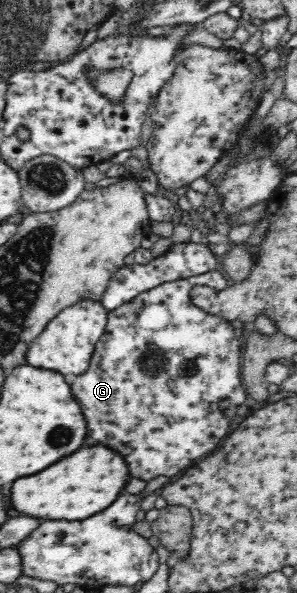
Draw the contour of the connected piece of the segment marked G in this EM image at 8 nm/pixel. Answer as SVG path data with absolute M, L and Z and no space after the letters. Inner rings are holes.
M209 270L205 274L199 274L199 276L192 276L175 282L164 282L157 288L138 294L131 302L119 305L109 311L104 333L101 334L97 342L89 370L85 374L73 378L73 382L71 382L71 390L75 394L75 398L79 400L79 404L83 408L83 414L87 418L87 426L89 426L89 440L91 442L89 444L85 442L85 446L91 446L93 442L97 442L97 444L105 444L105 446L117 450L125 458L131 478L139 478L148 482L157 476L170 478L181 473L183 468L188 468L190 464L194 464L194 462L199 460L200 456L205 457L210 451L217 448L221 438L227 437L231 432L230 427L233 423L221 410L219 402L227 399L229 402L239 405L248 403L249 400L245 386L243 386L241 381L241 342L238 342L237 336L235 336L235 329L231 326L230 321L225 320L223 317L209 316L201 308L197 309L190 297L191 290L195 285L205 285L217 290L223 290L228 287L227 280L223 277L223 274L216 270Z

